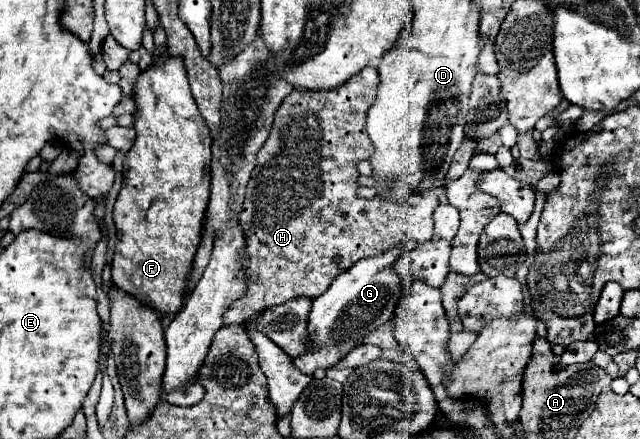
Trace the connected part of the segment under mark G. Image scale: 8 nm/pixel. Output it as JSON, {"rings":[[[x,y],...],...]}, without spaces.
{"rings":[[[397,246],[387,254],[379,254],[373,258],[363,258],[355,262],[351,268],[343,270],[335,282],[331,282],[329,290],[313,300],[313,308],[309,312],[307,334],[309,340],[315,340],[315,348],[303,352],[293,358],[293,364],[303,374],[315,374],[315,370],[333,368],[339,360],[347,356],[355,346],[361,346],[363,338],[379,328],[383,322],[393,318],[393,310],[399,304],[405,286],[403,278],[393,272],[395,258],[403,254],[403,248]]]}

